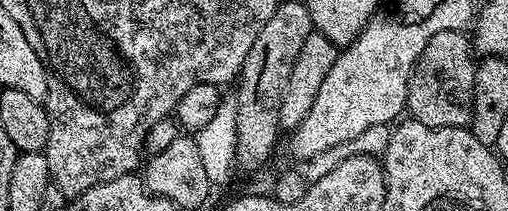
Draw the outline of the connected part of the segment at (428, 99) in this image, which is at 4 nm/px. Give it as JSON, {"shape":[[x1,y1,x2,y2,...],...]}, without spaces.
{"shape":[[464,31,434,33,422,49,408,86,407,114,431,127,468,127,474,105,474,73,477,56,474,43]]}

